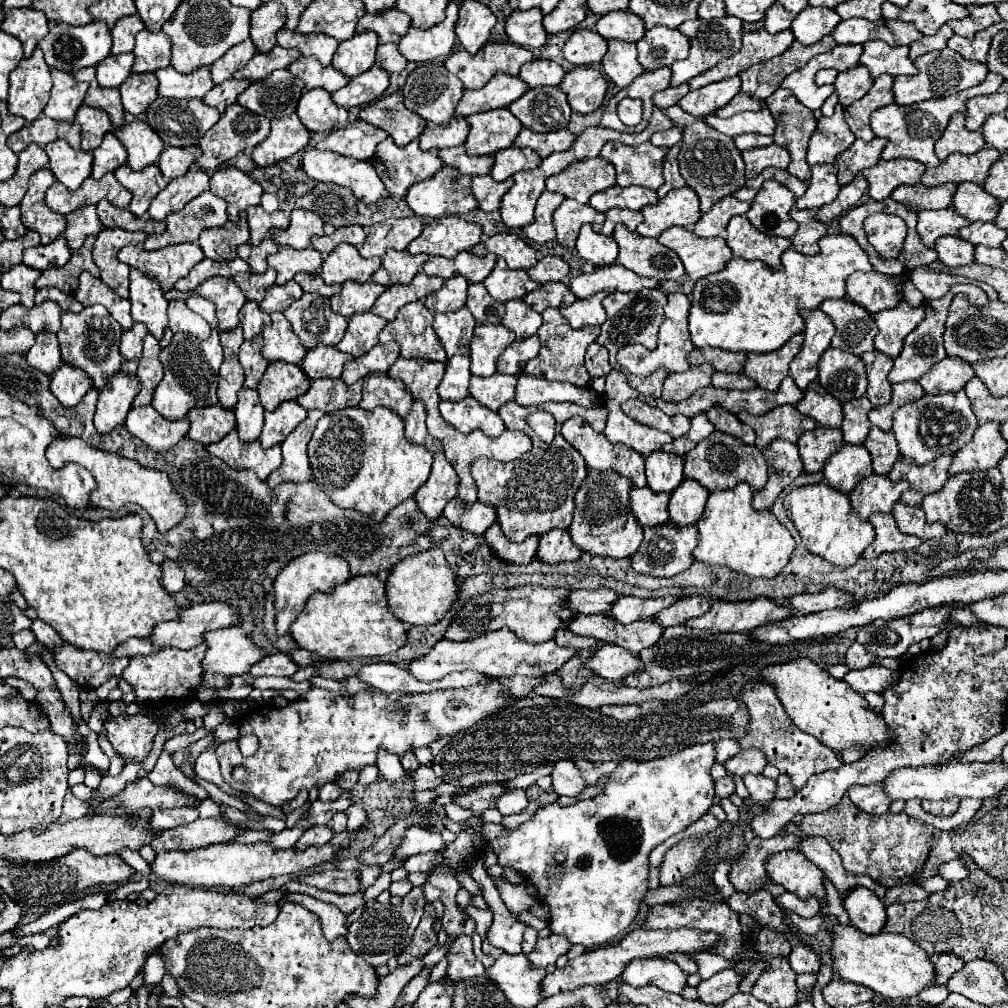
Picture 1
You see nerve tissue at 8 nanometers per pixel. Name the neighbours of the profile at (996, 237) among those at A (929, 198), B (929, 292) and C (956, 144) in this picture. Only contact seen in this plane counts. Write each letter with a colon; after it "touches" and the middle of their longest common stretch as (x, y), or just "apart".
A: apart
B: apart
C: apart

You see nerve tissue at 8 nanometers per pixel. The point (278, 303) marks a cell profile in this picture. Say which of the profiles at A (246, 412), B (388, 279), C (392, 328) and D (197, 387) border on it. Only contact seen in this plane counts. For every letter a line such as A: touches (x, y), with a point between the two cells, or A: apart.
A: apart
B: apart
C: apart
D: apart

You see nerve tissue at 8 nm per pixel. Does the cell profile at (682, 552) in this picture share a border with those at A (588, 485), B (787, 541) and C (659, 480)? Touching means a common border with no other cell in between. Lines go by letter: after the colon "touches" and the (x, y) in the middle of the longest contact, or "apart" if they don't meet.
A: touches (640, 542)
B: touches (697, 542)
C: apart

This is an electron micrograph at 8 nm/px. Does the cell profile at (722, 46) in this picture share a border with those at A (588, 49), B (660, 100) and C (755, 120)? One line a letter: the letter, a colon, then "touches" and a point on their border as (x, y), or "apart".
A: apart
B: touches (679, 84)
C: apart

